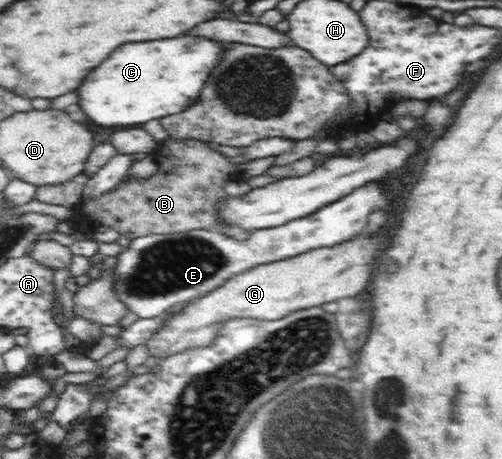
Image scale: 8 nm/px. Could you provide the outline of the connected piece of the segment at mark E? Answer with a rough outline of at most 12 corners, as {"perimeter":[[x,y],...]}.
{"perimeter":[[368,183],[245,239],[217,228],[137,236],[113,292],[163,317],[231,276],[365,230]]}

